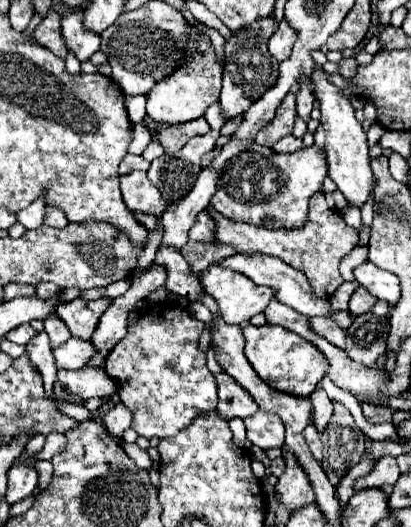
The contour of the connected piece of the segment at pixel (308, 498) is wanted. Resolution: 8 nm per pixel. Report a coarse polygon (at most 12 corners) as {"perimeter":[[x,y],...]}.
{"perimeter":[[281,447],[277,499],[295,511],[315,501],[299,461]]}

